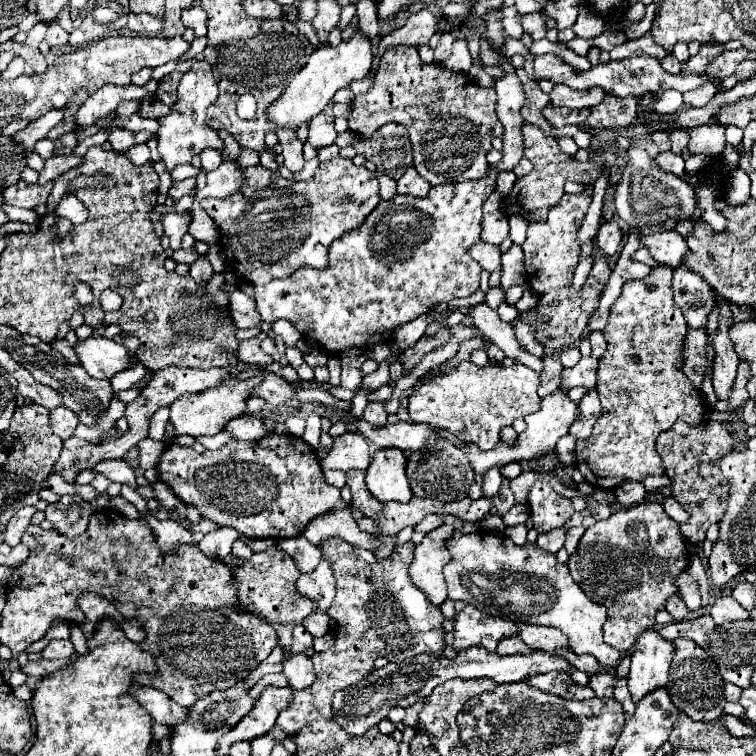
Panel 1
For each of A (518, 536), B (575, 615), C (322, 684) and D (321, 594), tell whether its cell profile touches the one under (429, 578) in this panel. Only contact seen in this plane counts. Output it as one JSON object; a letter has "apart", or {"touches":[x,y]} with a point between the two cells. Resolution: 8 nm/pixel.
{"A":"apart","B":{"touches":[447,563]},"C":{"touches":[416,585]},"D":"apart"}

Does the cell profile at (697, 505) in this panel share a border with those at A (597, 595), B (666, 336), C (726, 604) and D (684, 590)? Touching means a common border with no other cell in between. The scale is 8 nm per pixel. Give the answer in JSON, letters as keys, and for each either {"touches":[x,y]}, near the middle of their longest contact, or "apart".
{"A":{"touches":[682,534]},"B":{"touches":[665,431]},"C":"apart","D":"apart"}

